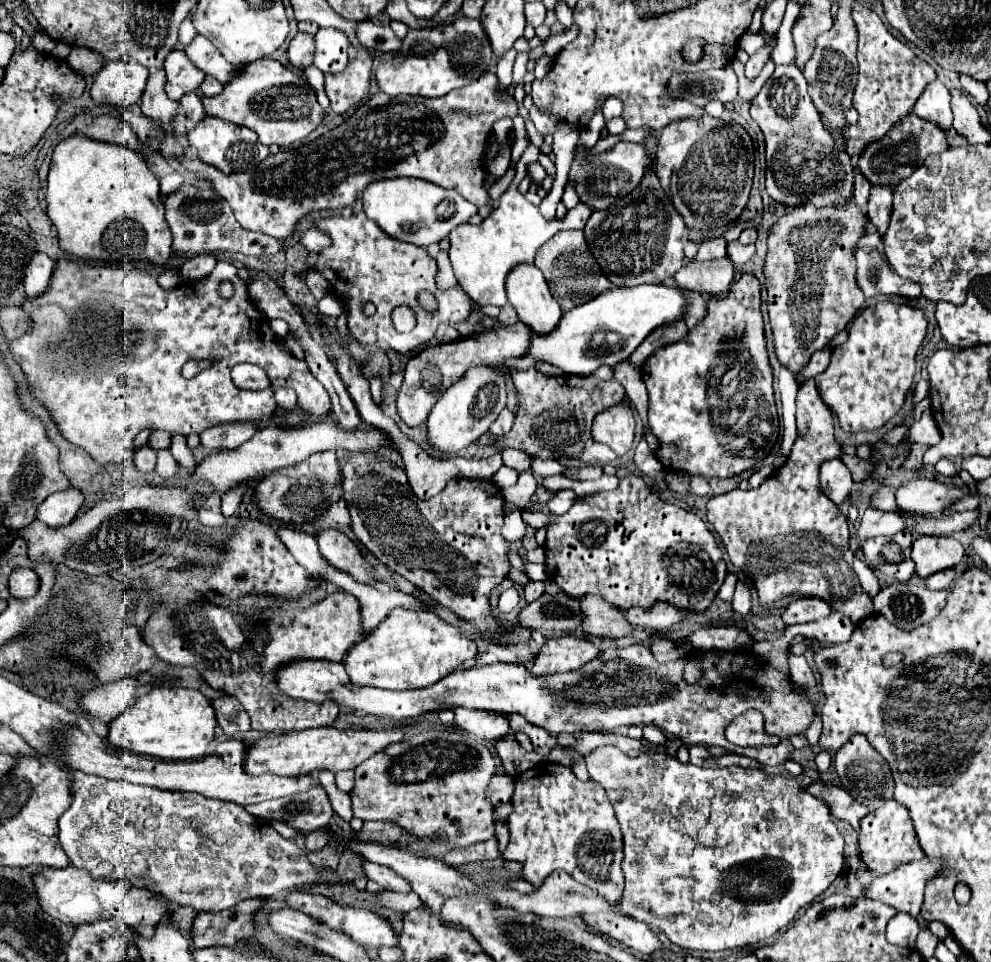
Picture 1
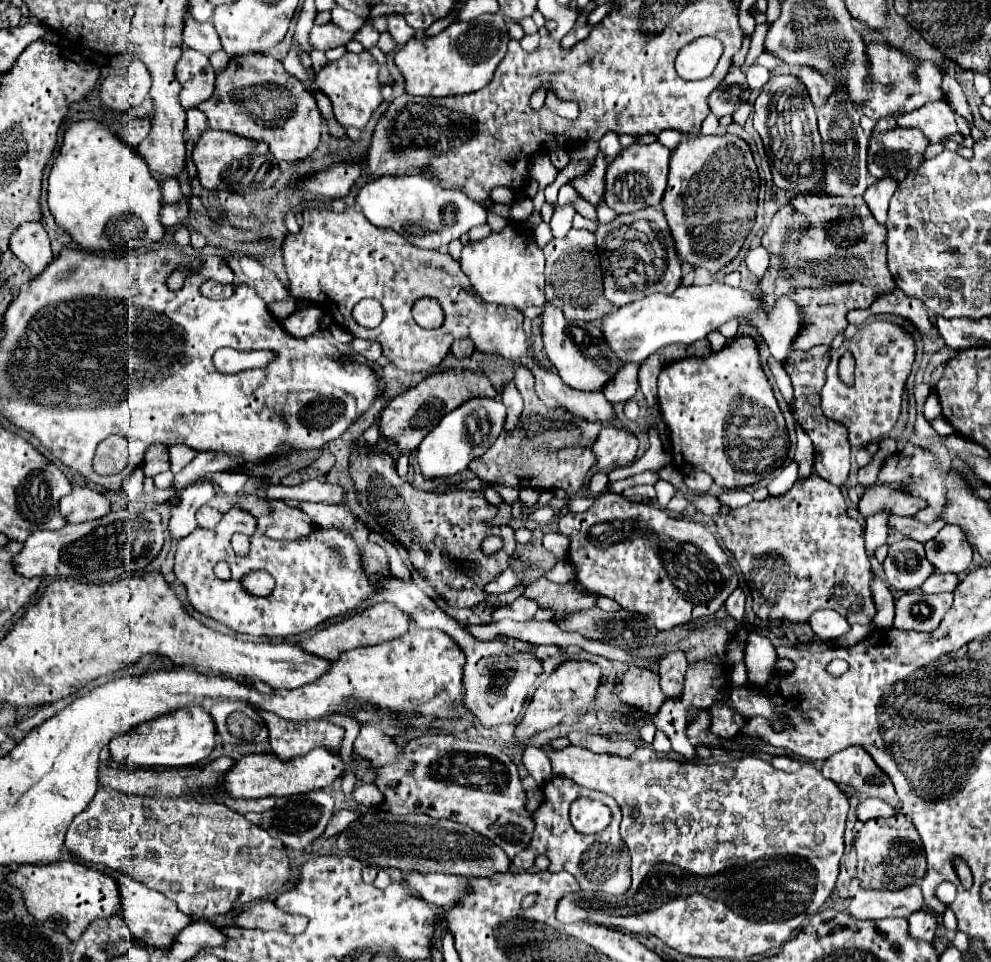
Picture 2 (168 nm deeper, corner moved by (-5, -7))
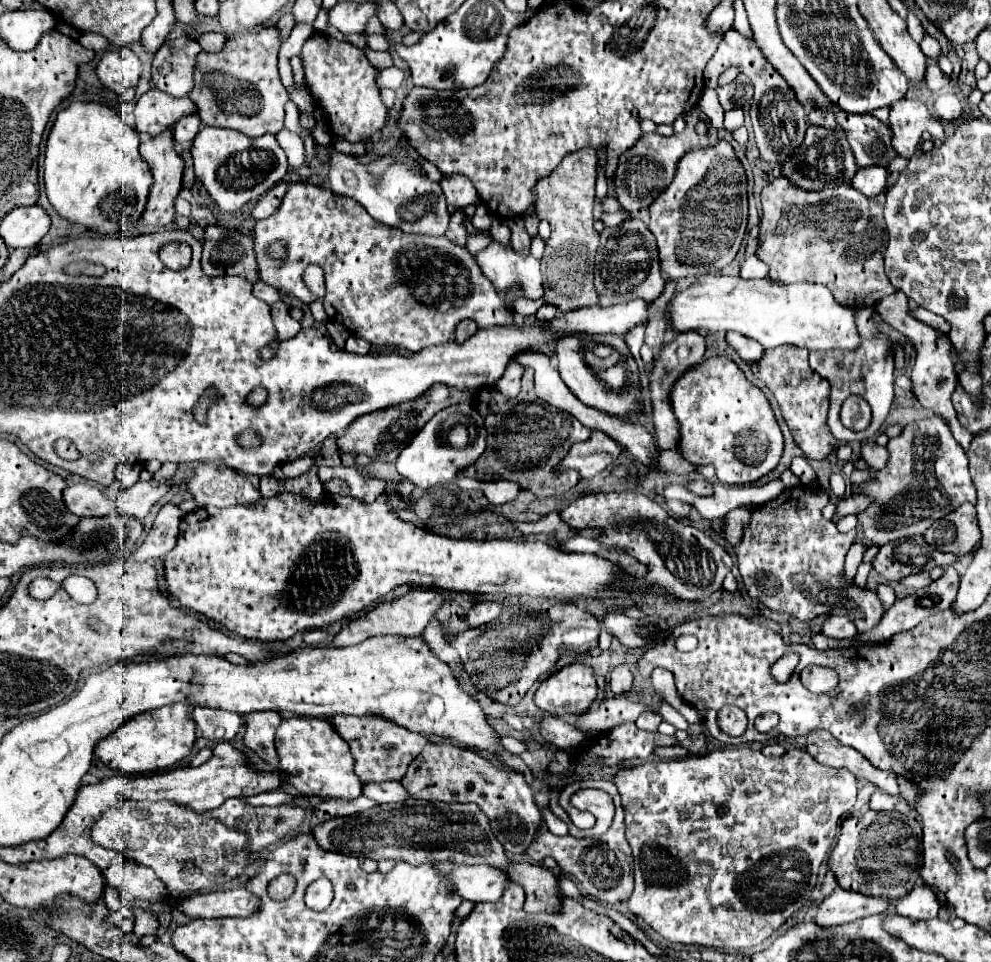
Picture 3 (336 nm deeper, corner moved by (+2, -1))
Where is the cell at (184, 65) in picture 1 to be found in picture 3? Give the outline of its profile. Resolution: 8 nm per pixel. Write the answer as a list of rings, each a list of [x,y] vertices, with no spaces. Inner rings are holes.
[[[189,36],[169,38],[153,56],[153,82],[161,92],[187,96],[193,88],[195,56],[201,52],[197,40]]]

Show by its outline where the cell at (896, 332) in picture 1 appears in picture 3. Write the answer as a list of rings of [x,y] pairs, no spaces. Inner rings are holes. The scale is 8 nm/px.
[[[881,334],[877,340],[863,340],[861,346],[855,352],[841,352],[841,350],[829,350],[829,352],[811,352],[809,354],[809,364],[811,368],[823,376],[829,384],[831,384],[831,408],[829,408],[829,430],[831,434],[839,440],[839,444],[849,444],[849,442],[863,442],[875,436],[875,432],[883,426],[891,402],[893,402],[893,370],[895,370],[895,362],[893,362],[893,352],[889,348],[889,338],[885,334]],[[857,394],[863,396],[871,410],[873,410],[873,420],[869,424],[867,430],[863,432],[853,432],[847,430],[841,420],[839,420],[839,410],[841,404],[847,396]]]

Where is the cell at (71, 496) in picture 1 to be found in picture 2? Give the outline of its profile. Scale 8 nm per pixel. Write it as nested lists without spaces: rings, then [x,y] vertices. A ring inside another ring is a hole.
[[[84,486],[74,488],[68,496],[62,496],[58,510],[66,518],[66,522],[86,522],[106,516],[110,512],[110,502],[100,492]]]

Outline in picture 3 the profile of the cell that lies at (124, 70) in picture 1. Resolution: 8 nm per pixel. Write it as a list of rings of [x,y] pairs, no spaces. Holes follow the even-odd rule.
[[[129,46],[111,48],[97,64],[97,76],[103,86],[121,94],[125,88],[135,86],[141,76],[141,62]]]

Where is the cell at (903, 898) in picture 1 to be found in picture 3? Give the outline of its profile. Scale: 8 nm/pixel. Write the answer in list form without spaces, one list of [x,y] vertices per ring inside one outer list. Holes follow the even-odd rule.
[[[835,888],[829,898],[825,898],[817,906],[815,922],[823,928],[829,926],[839,926],[847,924],[865,916],[881,914],[889,906],[895,906],[895,900],[885,900],[885,898],[873,898],[873,896],[861,896],[857,892],[849,892],[843,888]]]

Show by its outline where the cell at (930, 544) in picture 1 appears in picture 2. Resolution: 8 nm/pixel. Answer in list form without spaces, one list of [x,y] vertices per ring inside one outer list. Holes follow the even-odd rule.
[[[946,524],[932,540],[924,544],[928,562],[938,572],[964,572],[972,562],[972,548],[958,526]]]

